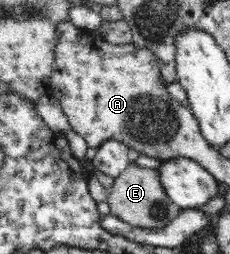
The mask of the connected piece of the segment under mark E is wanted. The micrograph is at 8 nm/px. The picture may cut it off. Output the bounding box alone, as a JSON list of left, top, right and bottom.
[107,164,181,229]

